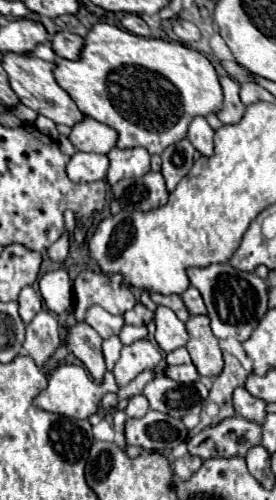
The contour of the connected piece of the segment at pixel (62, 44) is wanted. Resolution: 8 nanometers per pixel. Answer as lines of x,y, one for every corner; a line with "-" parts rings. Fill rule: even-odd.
60,31
52,37
52,49
56,57
62,59
80,59
80,51
84,47
84,39
80,35
72,35
66,31

